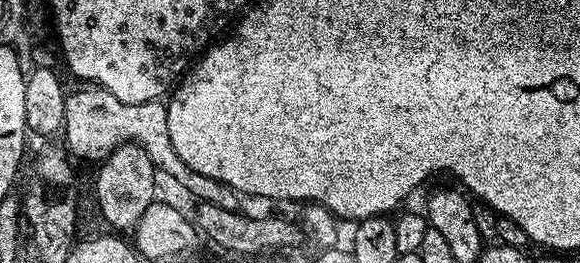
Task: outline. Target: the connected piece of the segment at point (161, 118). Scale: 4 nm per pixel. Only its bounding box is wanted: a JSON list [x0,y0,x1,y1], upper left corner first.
[61,85,241,211]

